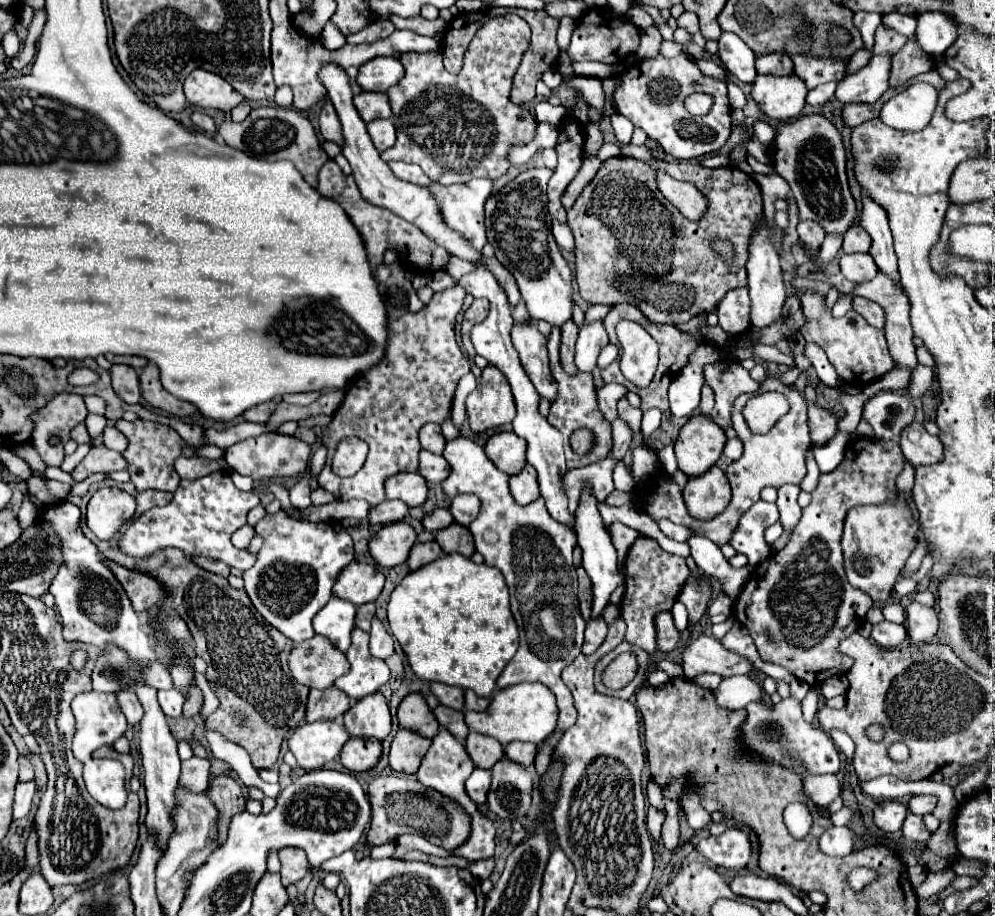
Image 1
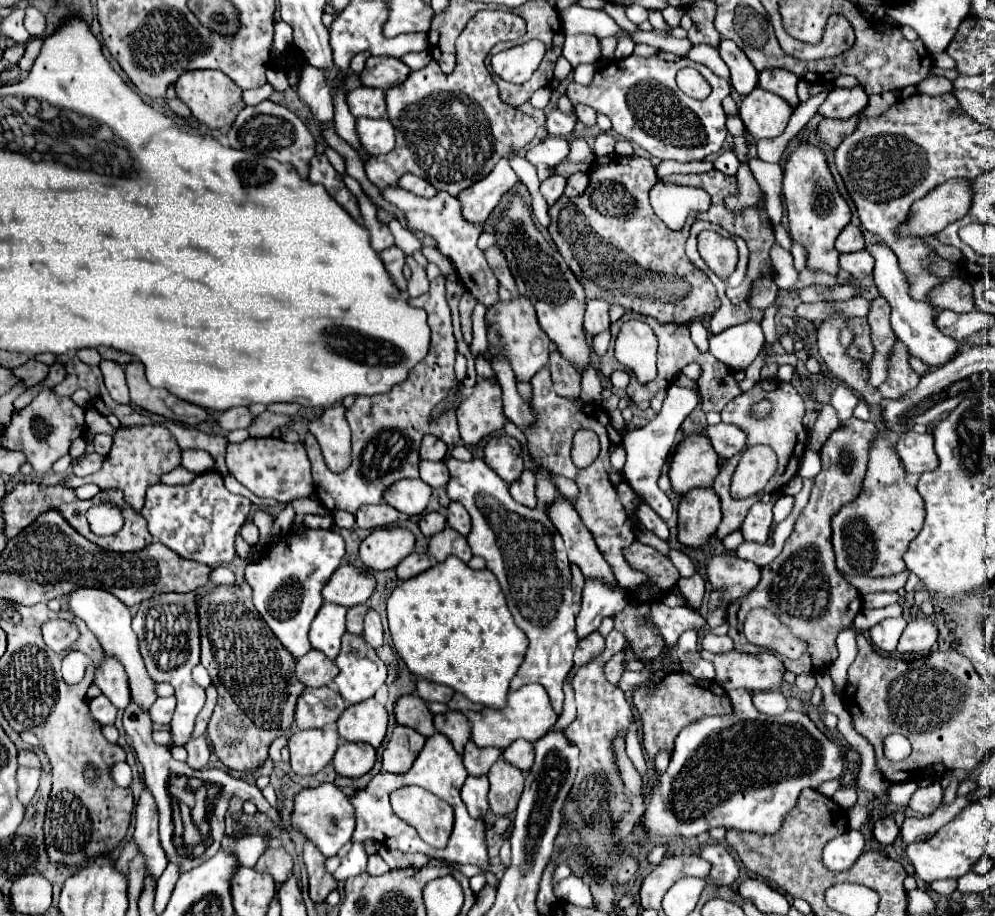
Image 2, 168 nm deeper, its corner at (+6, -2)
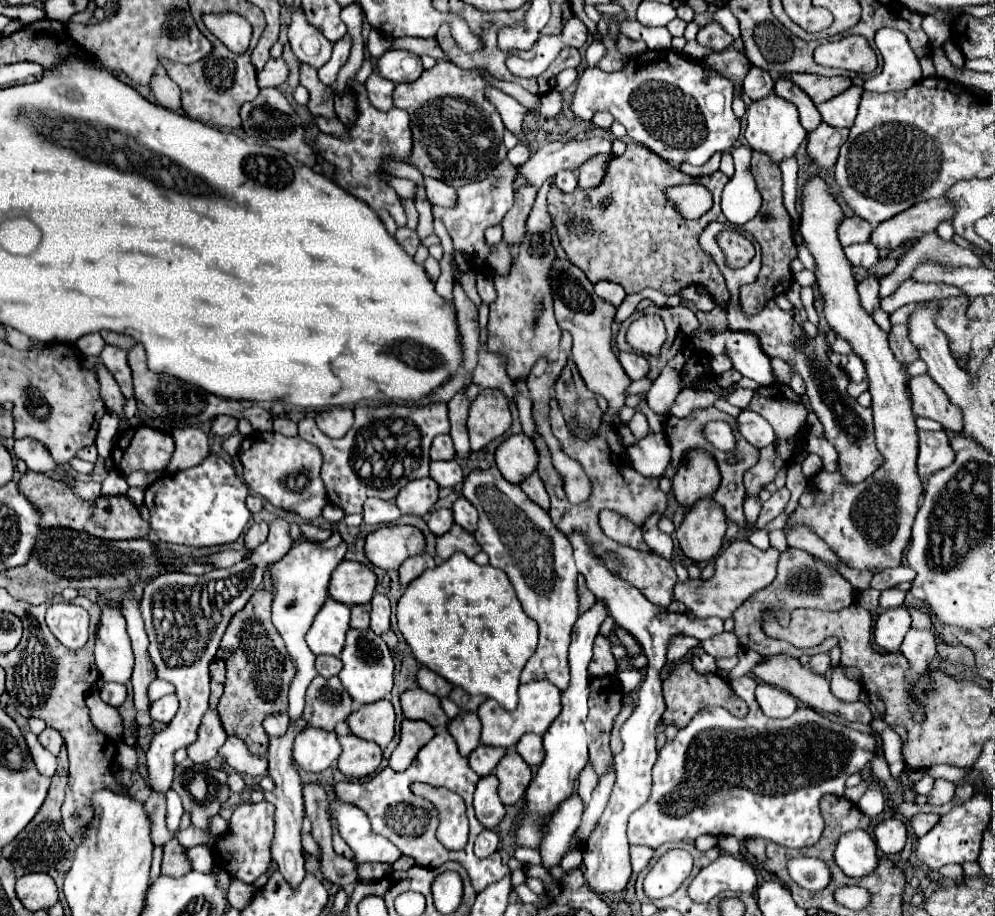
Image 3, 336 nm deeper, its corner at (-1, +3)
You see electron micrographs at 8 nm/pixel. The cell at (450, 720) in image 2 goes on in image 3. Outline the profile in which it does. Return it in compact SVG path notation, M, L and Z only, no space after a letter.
M461 712L449 722L449 734L455 738L461 756L469 756L479 746L481 722L475 712Z

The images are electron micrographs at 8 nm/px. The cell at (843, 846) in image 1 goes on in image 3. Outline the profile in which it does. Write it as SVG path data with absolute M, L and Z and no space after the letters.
M865 830L847 832L841 836L841 840L837 844L835 860L847 876L851 876L851 878L867 876L879 864L875 840Z

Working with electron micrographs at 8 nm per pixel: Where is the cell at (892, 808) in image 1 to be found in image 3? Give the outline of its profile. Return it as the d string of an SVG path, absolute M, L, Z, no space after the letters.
M889 818L889 820L881 820L875 828L875 842L877 848L883 854L899 854L905 846L907 840L907 832L905 832L905 824L899 818Z

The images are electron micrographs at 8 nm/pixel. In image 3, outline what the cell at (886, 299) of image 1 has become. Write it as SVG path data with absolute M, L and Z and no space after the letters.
M915 376L909 380L909 392L913 400L913 412L917 416L931 418L943 426L943 430L951 434L961 434L963 430L963 416L959 416L959 408L955 408L943 390L927 376Z

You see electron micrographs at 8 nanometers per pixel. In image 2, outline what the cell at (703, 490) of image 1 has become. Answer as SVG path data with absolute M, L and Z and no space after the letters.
M696 487L678 503L678 541L702 547L720 523L720 497L712 487Z

